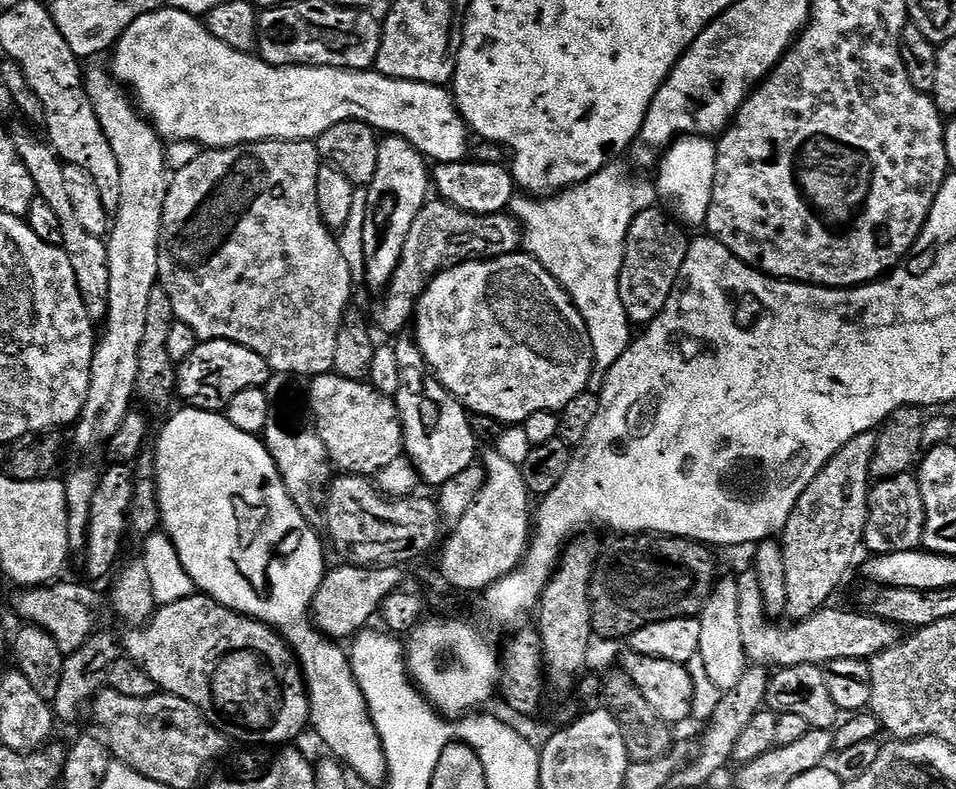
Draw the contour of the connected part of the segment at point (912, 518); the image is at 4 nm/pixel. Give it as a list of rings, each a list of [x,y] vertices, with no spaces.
[[[915,475],[890,476],[886,480],[876,480],[868,490],[869,522],[864,528],[863,547],[877,556],[895,552],[911,552],[921,547],[924,538],[924,507],[920,494],[920,482]]]

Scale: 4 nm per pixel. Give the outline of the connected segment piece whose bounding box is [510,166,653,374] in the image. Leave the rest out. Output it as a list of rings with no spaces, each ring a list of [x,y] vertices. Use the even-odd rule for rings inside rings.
[[[609,166],[563,192],[547,198],[516,198],[510,205],[511,215],[524,223],[523,247],[528,247],[529,254],[564,287],[580,311],[592,354],[591,367],[598,374],[608,372],[630,343],[630,324],[617,303],[619,276],[631,223],[653,207],[648,200],[648,183]]]

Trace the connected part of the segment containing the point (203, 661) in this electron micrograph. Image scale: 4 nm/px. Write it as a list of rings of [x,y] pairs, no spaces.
[[[203,594],[159,605],[140,631],[144,632],[137,636],[132,632],[125,634],[124,648],[128,652],[136,648],[136,653],[128,653],[132,663],[139,666],[156,683],[157,689],[165,693],[172,688],[172,676],[192,676],[192,672],[196,672],[196,680],[202,686],[207,685],[217,664],[212,656],[219,661],[216,652],[226,655],[224,648],[228,650],[228,644],[256,644],[256,653],[276,670],[290,660],[289,649],[276,629],[255,620],[253,616],[234,612]]]

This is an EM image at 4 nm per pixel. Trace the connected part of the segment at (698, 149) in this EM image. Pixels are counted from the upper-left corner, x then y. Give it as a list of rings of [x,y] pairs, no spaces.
[[[685,136],[672,141],[667,152],[660,157],[658,171],[655,173],[657,176],[654,177],[659,203],[681,225],[703,225],[705,217],[708,216],[709,203],[712,201],[715,169],[716,144],[711,139],[702,136]]]

